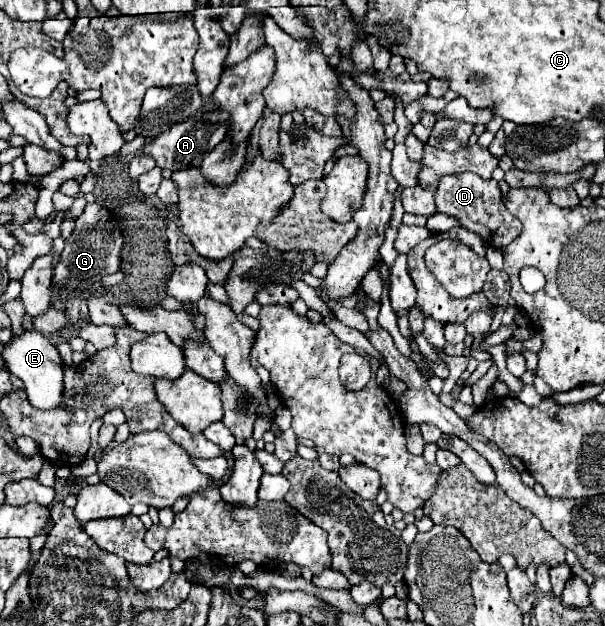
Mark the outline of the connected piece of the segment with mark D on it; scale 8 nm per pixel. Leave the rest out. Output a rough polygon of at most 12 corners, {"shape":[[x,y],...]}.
{"shape":[[476,173],[442,177],[436,207],[486,245],[522,231],[498,183]]}

